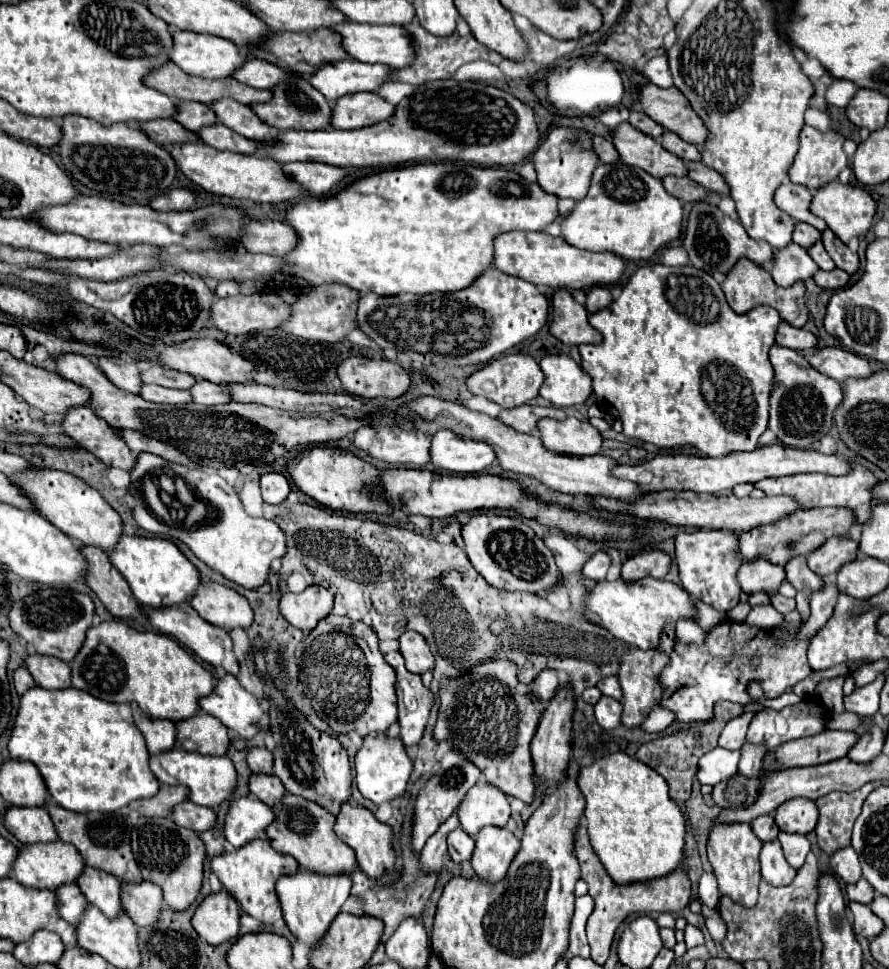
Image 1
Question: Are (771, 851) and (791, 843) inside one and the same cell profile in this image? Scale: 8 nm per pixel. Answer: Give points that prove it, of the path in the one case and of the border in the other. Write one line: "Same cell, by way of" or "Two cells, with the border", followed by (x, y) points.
Two cells, with the border (777, 840), (780, 841), (780, 844), (782, 845), (782, 850), (784, 856), (786, 857), (786, 860), (788, 861), (788, 864), (791, 864), (797, 871)

